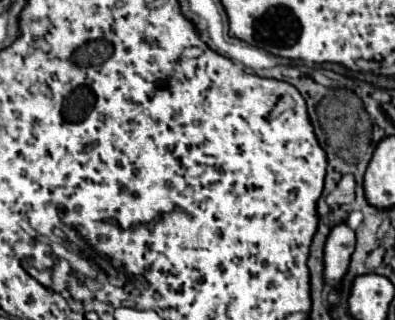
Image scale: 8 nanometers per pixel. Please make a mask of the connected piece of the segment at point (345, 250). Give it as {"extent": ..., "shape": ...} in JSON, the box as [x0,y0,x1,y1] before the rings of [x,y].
{"extent":[325,223,355,285],"shape":[[[347,223],[335,225],[325,243],[325,273],[329,285],[339,285],[355,249],[355,231]]]}

